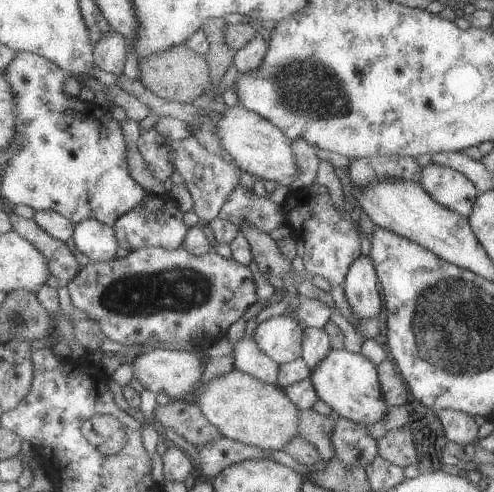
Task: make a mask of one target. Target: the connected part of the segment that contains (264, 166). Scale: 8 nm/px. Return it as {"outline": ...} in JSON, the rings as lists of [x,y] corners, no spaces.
{"outline":[[[241,104],[228,108],[221,113],[221,117],[218,122],[215,122],[219,138],[225,150],[243,171],[255,176],[256,179],[274,180],[277,184],[288,186],[296,174],[301,173],[292,151],[292,140],[268,118],[263,118]]]}

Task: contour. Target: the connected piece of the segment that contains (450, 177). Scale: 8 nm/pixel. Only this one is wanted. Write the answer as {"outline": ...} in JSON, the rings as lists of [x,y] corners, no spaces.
{"outline":[[[431,161],[424,167],[420,183],[443,206],[467,218],[473,214],[478,188],[462,172]]]}

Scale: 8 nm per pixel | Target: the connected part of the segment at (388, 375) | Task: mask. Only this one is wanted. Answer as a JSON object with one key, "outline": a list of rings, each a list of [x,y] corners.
{"outline":[[[385,360],[378,366],[381,390],[386,397],[386,402],[392,409],[395,405],[401,406],[409,402],[410,388],[404,376],[397,370],[398,365],[394,360]]]}

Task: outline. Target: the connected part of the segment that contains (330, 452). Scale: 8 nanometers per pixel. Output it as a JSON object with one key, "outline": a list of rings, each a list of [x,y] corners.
{"outline":[[[302,409],[300,414],[300,436],[311,441],[323,455],[325,462],[337,456],[333,435],[338,414],[319,414],[313,409]]]}

